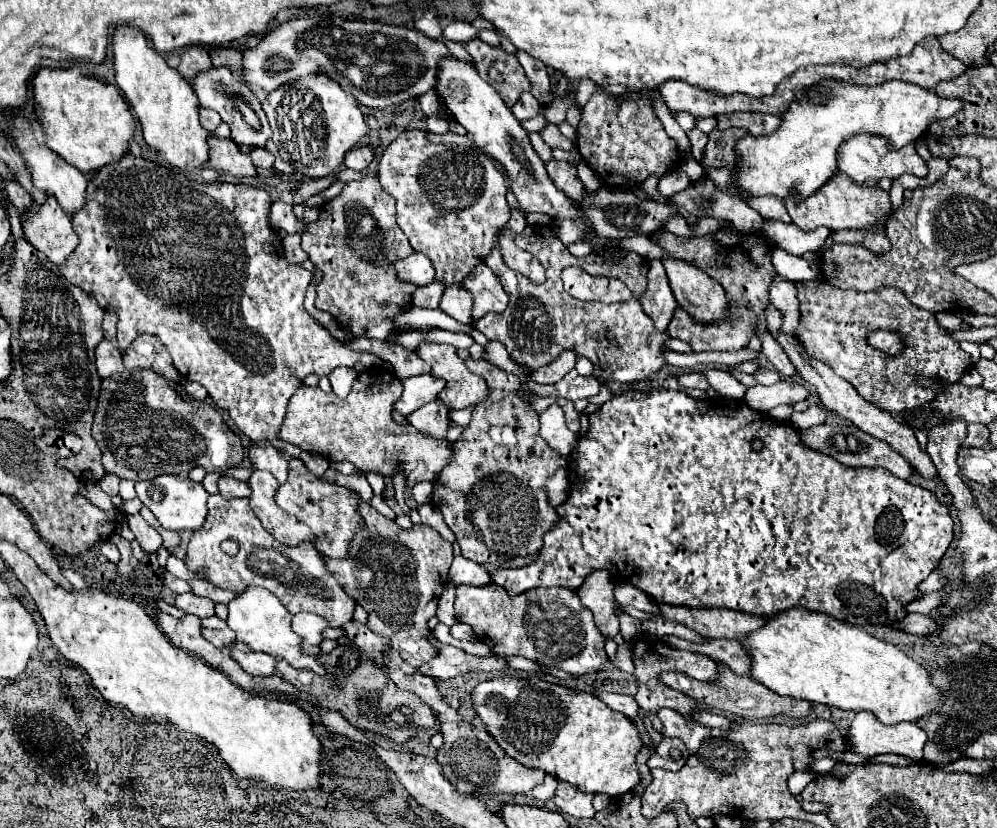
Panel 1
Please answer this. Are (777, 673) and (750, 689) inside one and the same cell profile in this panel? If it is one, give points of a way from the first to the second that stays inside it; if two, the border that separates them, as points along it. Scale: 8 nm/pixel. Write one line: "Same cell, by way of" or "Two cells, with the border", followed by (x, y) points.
Two cells, with the border (752, 678), (777, 693), (777, 695), (810, 701), (814, 704)

